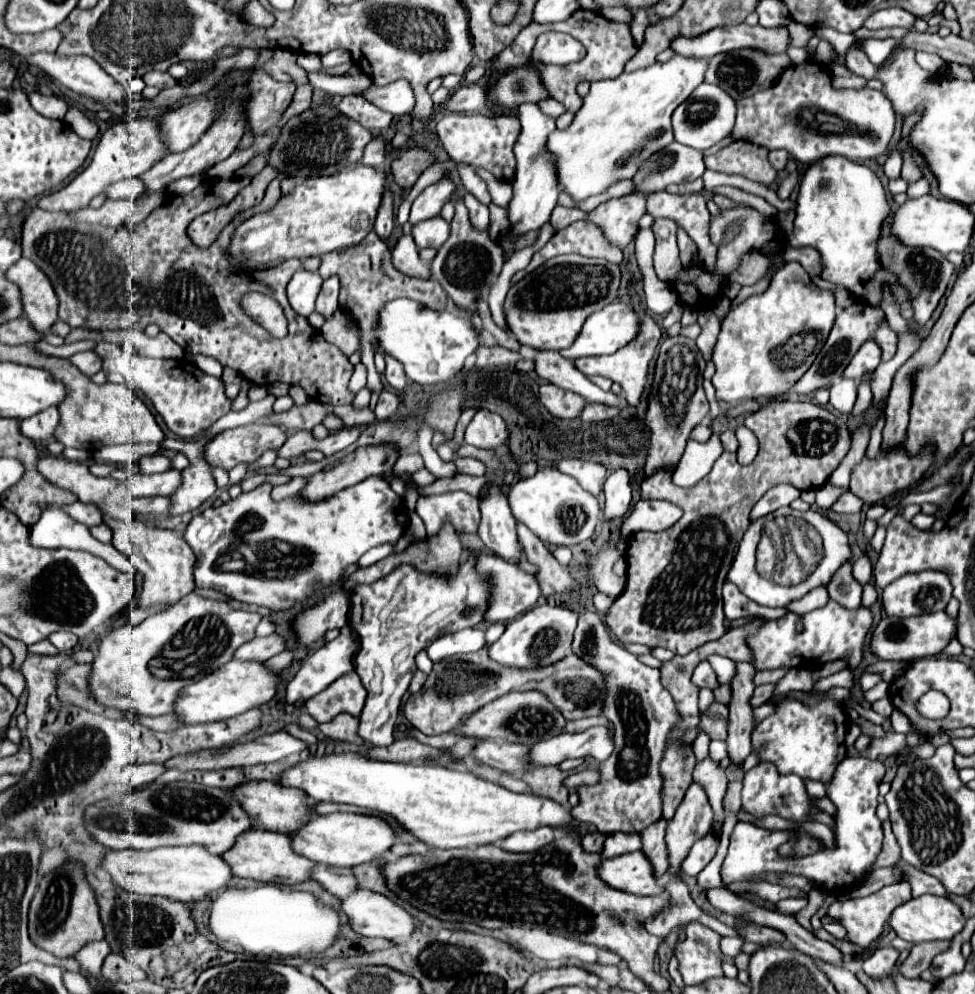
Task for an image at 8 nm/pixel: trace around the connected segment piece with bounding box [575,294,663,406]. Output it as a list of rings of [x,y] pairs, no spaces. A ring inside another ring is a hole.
[[[633,294],[633,302],[635,302],[635,304],[633,304],[635,310],[637,310],[639,316],[643,316],[643,320],[645,320],[645,332],[641,332],[631,344],[627,344],[627,348],[621,348],[619,352],[615,352],[615,354],[611,354],[611,356],[585,356],[585,358],[575,360],[575,368],[577,368],[579,372],[583,372],[585,376],[595,376],[595,374],[599,374],[599,376],[605,376],[605,378],[621,384],[621,388],[623,388],[623,392],[625,392],[625,396],[627,396],[627,402],[629,402],[631,406],[635,406],[635,404],[639,402],[639,396],[641,396],[643,386],[645,386],[645,380],[647,380],[649,360],[653,358],[655,348],[657,348],[657,344],[659,344],[659,340],[661,340],[661,334],[663,334],[661,328],[659,328],[659,324],[647,316],[645,308],[639,304],[639,300],[637,300],[635,294]]]

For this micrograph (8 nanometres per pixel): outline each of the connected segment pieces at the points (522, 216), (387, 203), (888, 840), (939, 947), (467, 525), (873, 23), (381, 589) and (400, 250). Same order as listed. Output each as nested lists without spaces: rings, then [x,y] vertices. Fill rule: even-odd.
[[[523,104],[519,108],[521,134],[515,144],[517,156],[517,176],[513,180],[513,200],[509,204],[509,220],[515,234],[525,234],[529,230],[539,230],[551,216],[551,210],[557,204],[559,196],[559,176],[557,176],[557,158],[547,150],[547,138],[557,130],[555,118],[541,112],[537,104]]]
[[[387,192],[387,196],[383,196],[383,204],[379,208],[379,216],[375,222],[375,232],[381,240],[387,240],[391,230],[393,230],[393,198],[391,192]]]
[[[889,820],[883,822],[883,834],[885,834],[885,842],[883,842],[885,846],[883,846],[883,852],[879,854],[877,868],[879,866],[893,866],[893,864],[897,864],[901,860],[901,848],[899,848],[899,844],[897,844],[893,832],[891,832]]]
[[[941,940],[941,942],[931,942],[931,944],[915,944],[909,952],[909,958],[903,962],[899,972],[905,978],[917,978],[923,970],[931,966],[931,960],[951,948],[951,940]]]
[[[445,492],[441,496],[419,498],[415,512],[425,522],[427,536],[439,534],[445,524],[451,524],[457,534],[477,534],[481,522],[479,500],[467,492]]]
[[[885,8],[885,10],[877,10],[875,14],[871,14],[865,20],[865,28],[869,30],[879,30],[879,28],[891,28],[891,26],[903,26],[903,28],[911,28],[915,16],[903,8]]]
[[[467,556],[455,578],[421,574],[411,566],[401,566],[373,584],[357,586],[355,594],[363,600],[361,622],[351,624],[359,636],[355,672],[369,692],[357,732],[371,746],[391,746],[395,742],[393,728],[397,724],[399,704],[417,668],[415,654],[445,632],[481,624],[483,604],[487,604],[487,584],[475,576],[473,558]]]
[[[409,234],[399,238],[399,242],[391,254],[393,254],[395,268],[399,268],[405,276],[423,278],[423,280],[431,278],[431,266],[419,258],[419,250]]]

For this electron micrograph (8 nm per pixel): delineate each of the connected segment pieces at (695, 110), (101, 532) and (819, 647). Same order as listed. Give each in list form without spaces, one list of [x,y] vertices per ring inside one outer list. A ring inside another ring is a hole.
[[[701,84],[679,108],[673,112],[673,134],[679,144],[685,144],[695,150],[707,150],[721,142],[735,124],[735,100],[723,92],[723,88],[713,84]]]
[[[99,524],[99,526],[91,526],[89,528],[89,532],[91,532],[91,536],[93,538],[97,538],[97,540],[101,540],[101,542],[111,542],[111,538],[113,538],[113,532],[111,532],[111,528],[107,528],[107,524]]]
[[[831,600],[825,608],[817,608],[803,616],[789,612],[779,620],[767,620],[763,628],[755,636],[751,636],[747,642],[751,650],[755,652],[757,670],[767,670],[767,668],[773,670],[779,666],[811,668],[811,666],[821,666],[829,660],[839,660],[839,658],[849,658],[849,666],[855,668],[861,662],[863,642],[871,628],[871,622],[873,622],[873,616],[867,608],[859,608],[851,612]],[[799,620],[803,622],[801,632],[797,630]]]

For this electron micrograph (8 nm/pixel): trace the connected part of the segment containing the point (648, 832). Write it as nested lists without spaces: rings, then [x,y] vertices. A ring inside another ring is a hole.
[[[661,818],[655,824],[647,826],[645,832],[641,834],[643,852],[651,860],[659,880],[665,878],[667,868],[669,868],[669,850],[667,850],[667,844],[665,844],[665,828],[667,828],[667,820]]]

